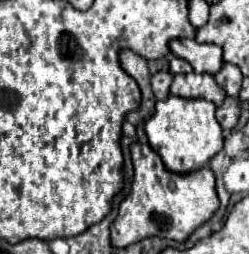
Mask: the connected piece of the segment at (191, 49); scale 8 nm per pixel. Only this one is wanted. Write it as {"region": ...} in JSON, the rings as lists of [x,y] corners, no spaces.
{"region":[[[177,38],[169,42],[169,52],[175,54],[177,58],[187,60],[195,72],[207,72],[215,74],[219,72],[223,58],[221,58],[221,48],[215,44],[199,44],[193,38]]]}

